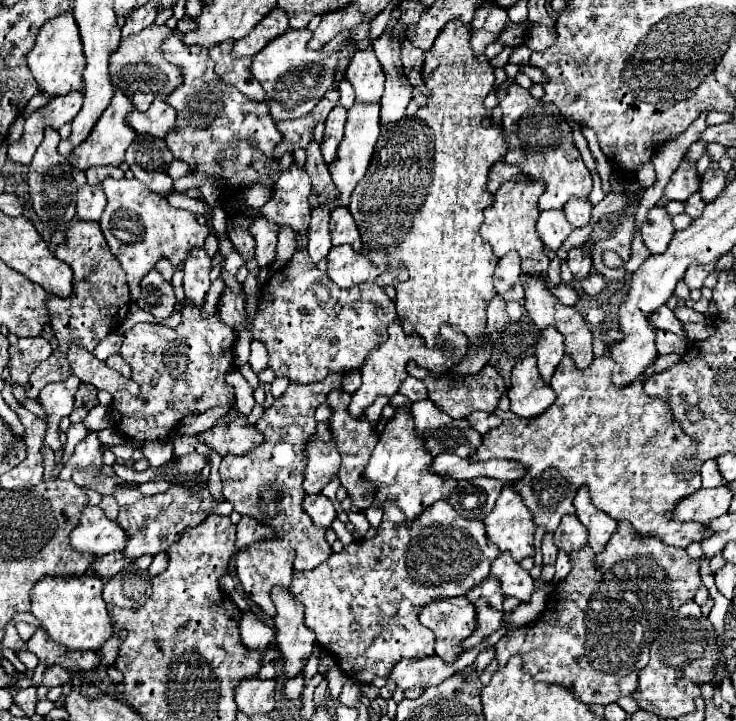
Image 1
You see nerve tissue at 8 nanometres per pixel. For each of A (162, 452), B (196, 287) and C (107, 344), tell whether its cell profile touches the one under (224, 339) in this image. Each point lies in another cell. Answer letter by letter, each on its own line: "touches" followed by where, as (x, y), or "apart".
A: touches (154, 440)
B: touches (193, 303)
C: touches (122, 343)

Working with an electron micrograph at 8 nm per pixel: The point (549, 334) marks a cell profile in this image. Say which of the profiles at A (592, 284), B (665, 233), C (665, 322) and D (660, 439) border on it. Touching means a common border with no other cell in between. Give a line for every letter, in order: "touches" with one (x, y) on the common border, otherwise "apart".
A: apart
B: apart
C: apart
D: touches (555, 368)

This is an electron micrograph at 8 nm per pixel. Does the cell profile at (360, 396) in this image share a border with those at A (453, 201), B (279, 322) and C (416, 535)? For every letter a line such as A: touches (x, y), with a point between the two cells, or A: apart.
A: touches (413, 334)
B: touches (379, 344)
C: apart

